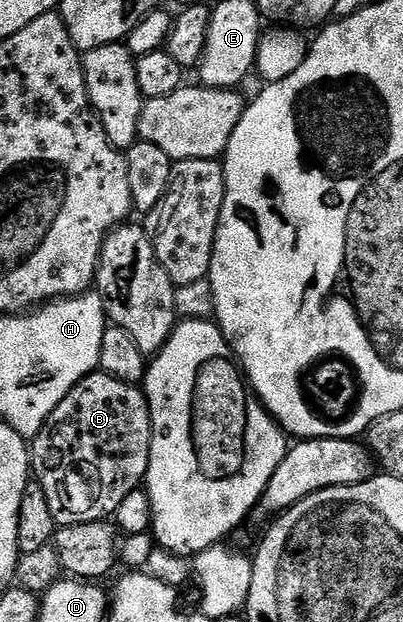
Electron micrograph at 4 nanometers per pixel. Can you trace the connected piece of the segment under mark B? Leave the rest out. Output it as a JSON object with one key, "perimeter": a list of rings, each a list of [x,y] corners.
{"perimeter":[[[96,370],[87,375],[49,413],[41,433],[30,440],[31,469],[39,488],[49,497],[51,512],[64,515],[67,523],[88,523],[98,519],[110,520],[125,497],[140,490],[149,469],[151,444],[151,418],[147,396],[136,384],[126,383],[117,377]]]}

